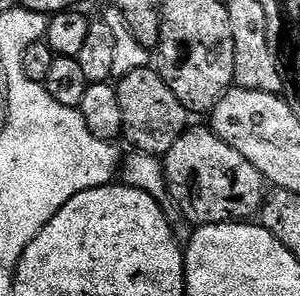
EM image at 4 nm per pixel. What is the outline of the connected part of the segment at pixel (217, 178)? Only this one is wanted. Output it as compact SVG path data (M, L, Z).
M190 126L179 141L163 157L165 180L169 186L170 200L181 206L186 220L193 225L206 223L235 223L249 221L265 204L267 184L265 179L236 149L231 149L208 126Z

